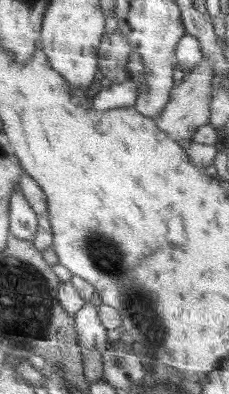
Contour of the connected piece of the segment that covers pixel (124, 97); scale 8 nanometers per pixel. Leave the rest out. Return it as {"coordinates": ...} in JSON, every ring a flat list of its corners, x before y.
{"coordinates":[[131,78,123,84,113,84,109,89,100,91,93,100,93,108,108,112,117,108,136,107,140,94,136,80]]}

